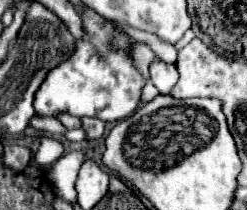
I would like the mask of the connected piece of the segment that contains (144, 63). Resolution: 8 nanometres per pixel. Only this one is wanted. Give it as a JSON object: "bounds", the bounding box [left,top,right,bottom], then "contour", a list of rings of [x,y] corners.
{"bounds":[133,42,155,78],"contour":[[[135,42],[133,48],[135,48],[133,50],[133,60],[135,60],[139,72],[147,78],[149,76],[149,64],[151,64],[151,60],[155,60],[155,54],[149,48],[145,48],[145,44],[137,44]]]}

